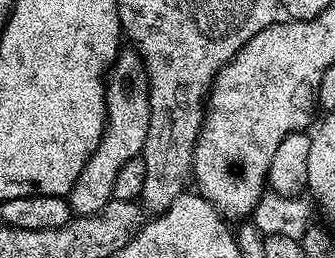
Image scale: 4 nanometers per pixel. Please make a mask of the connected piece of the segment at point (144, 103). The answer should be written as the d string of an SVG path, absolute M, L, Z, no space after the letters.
M134 50L120 51L111 65L105 83L105 110L107 121L103 127L101 142L97 150L85 162L85 170L73 182L69 193L71 211L75 216L97 216L113 199L113 182L121 174L121 166L133 158L142 156L145 134L149 134L149 78L139 53Z

